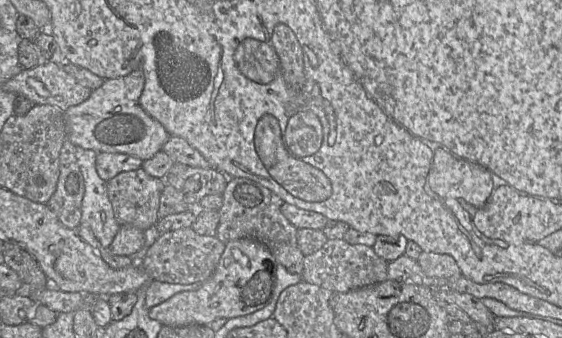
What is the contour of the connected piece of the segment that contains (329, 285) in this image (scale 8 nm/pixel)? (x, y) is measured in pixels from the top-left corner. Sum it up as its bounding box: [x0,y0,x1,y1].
[302,239,388,293]

